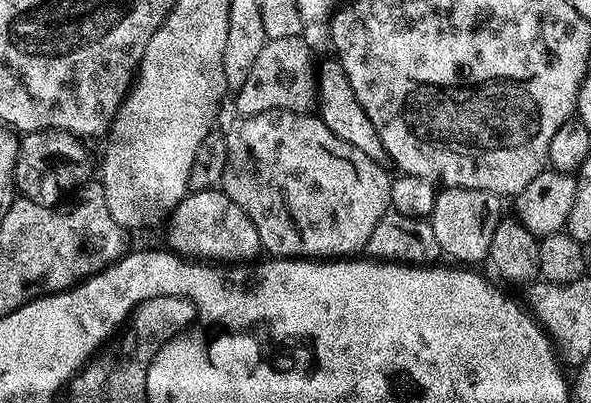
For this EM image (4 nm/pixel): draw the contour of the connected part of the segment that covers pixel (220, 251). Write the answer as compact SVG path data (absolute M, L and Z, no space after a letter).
M220 188L193 190L186 193L185 199L169 215L167 219L168 226L168 249L172 253L184 256L189 260L204 260L209 264L221 264L217 262L249 262L256 254L260 255L262 253L259 232L255 232L255 224L251 224L247 212L243 212L243 208L239 208L239 204L235 204L235 200L228 198L224 190Z

